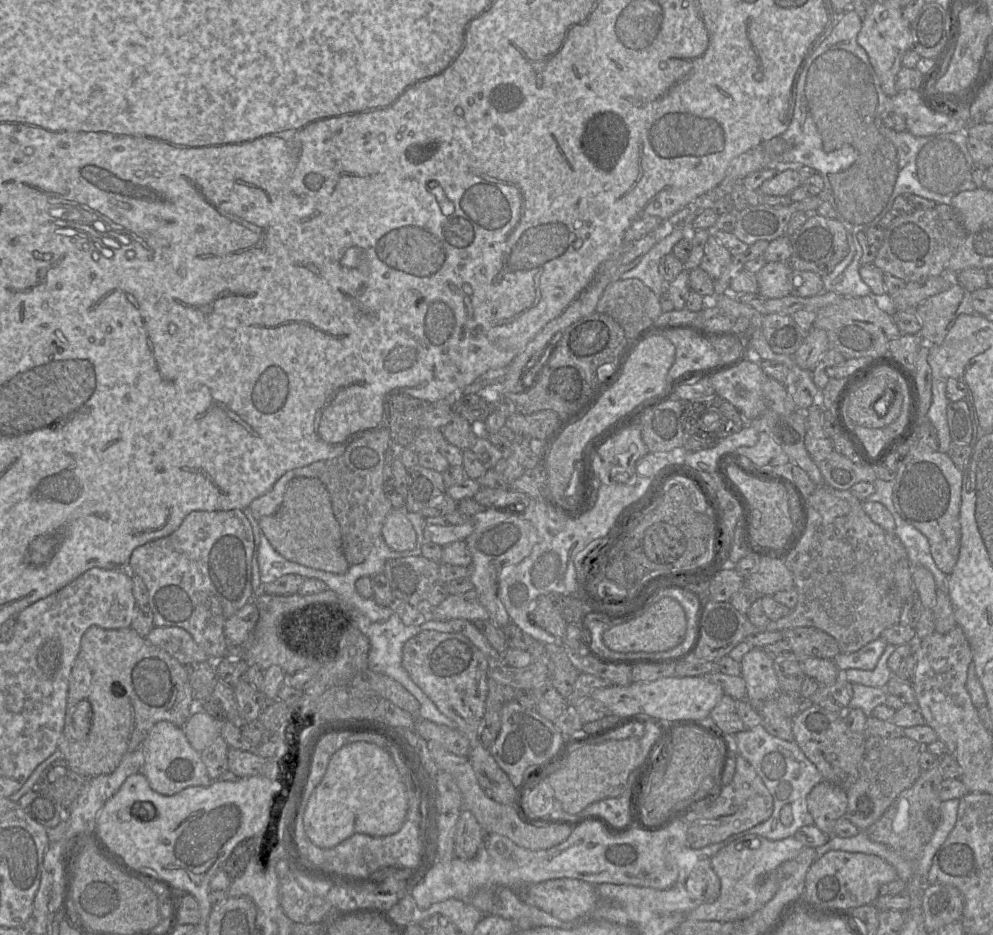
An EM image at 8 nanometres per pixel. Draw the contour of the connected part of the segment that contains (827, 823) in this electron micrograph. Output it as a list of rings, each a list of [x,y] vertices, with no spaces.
[[[828,781],[815,785],[807,796],[807,808],[814,824],[828,836],[834,835],[838,819],[845,816],[848,806],[846,790]]]

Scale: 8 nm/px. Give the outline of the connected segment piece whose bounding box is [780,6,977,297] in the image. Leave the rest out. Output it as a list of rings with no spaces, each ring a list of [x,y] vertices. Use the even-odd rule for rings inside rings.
[[[851,6],[828,37],[810,55],[798,79],[791,123],[780,135],[789,144],[789,149],[781,154],[780,165],[808,166],[821,174],[824,188],[818,196],[822,201],[830,203],[835,218],[847,231],[847,256],[829,274],[821,276],[824,291],[845,297],[871,295],[871,289],[859,274],[863,250],[857,234],[876,227],[891,209],[897,196],[911,193],[933,200],[937,204],[951,205],[952,199],[958,193],[977,188],[972,178],[974,161],[967,147],[965,132],[921,137],[914,136],[907,130],[896,132],[882,123],[882,114],[889,107],[890,97],[883,92],[867,53],[857,43],[861,27],[862,20]]]

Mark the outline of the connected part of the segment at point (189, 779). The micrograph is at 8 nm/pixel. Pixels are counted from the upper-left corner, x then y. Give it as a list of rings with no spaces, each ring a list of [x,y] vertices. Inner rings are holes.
[[[160,721],[150,730],[140,748],[144,753],[141,773],[147,778],[150,787],[162,795],[172,796],[185,788],[209,786],[212,782],[201,752],[190,745],[182,727],[169,721]]]

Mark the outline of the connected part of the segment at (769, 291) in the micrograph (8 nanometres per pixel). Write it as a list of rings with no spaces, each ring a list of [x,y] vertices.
[[[768,262],[756,274],[759,294],[766,299],[778,299],[790,295],[792,268],[784,262]]]

